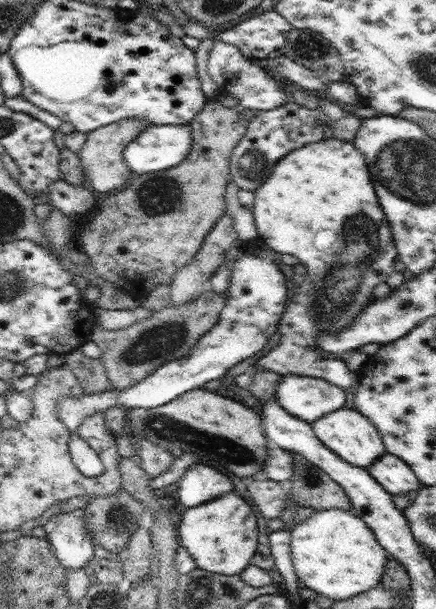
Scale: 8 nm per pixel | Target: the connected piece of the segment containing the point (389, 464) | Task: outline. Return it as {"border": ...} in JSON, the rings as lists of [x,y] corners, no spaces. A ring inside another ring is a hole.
{"border":[[[387,452],[368,466],[370,475],[388,494],[401,495],[410,490],[419,490],[420,483],[411,467],[402,458]]]}

